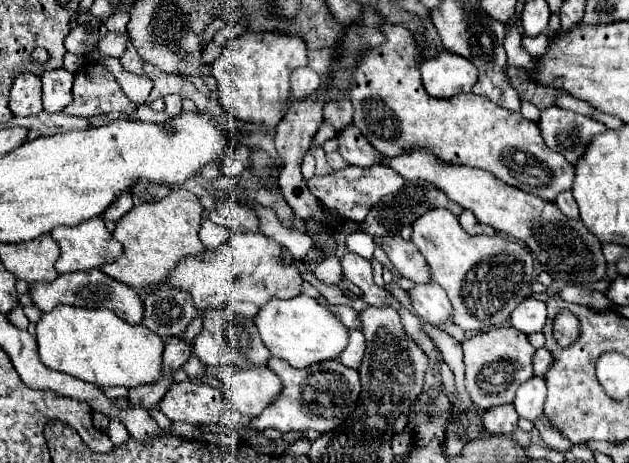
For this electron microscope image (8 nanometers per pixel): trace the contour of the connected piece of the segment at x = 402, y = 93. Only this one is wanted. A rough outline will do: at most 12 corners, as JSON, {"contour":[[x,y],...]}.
{"contour":[[407,24],[353,70],[383,156],[423,148],[553,202],[573,166],[477,94],[431,98]]}

